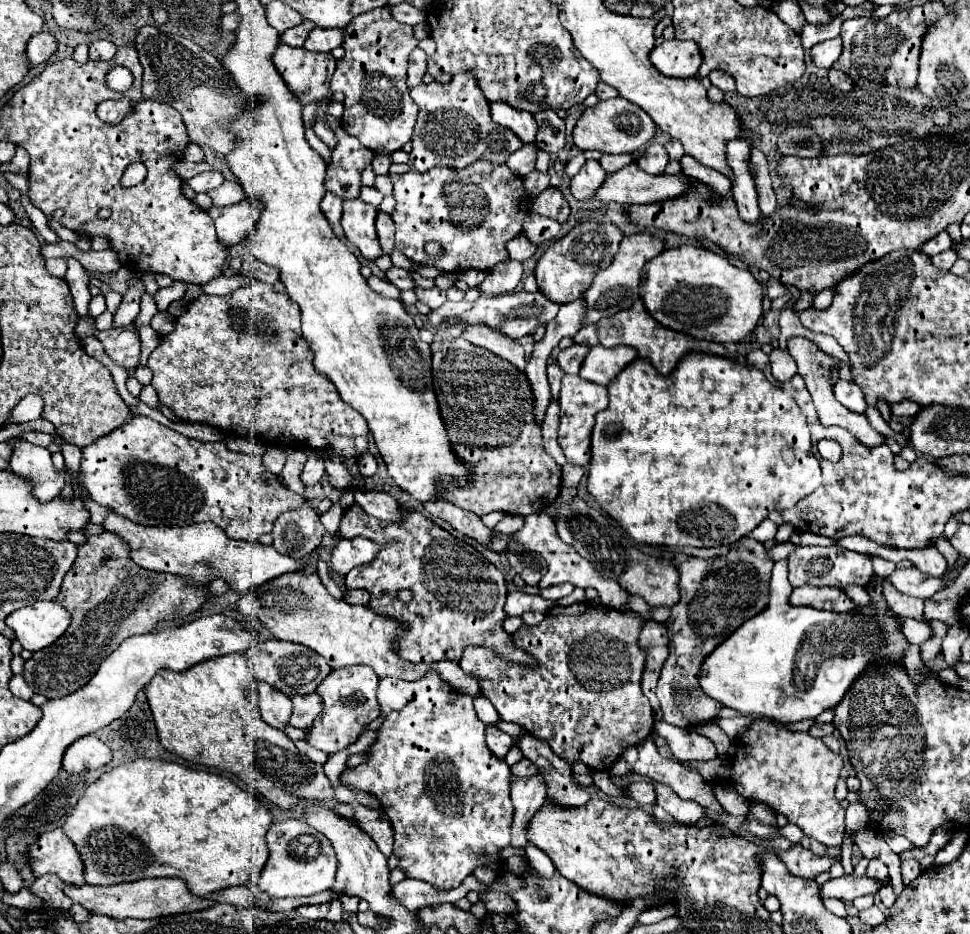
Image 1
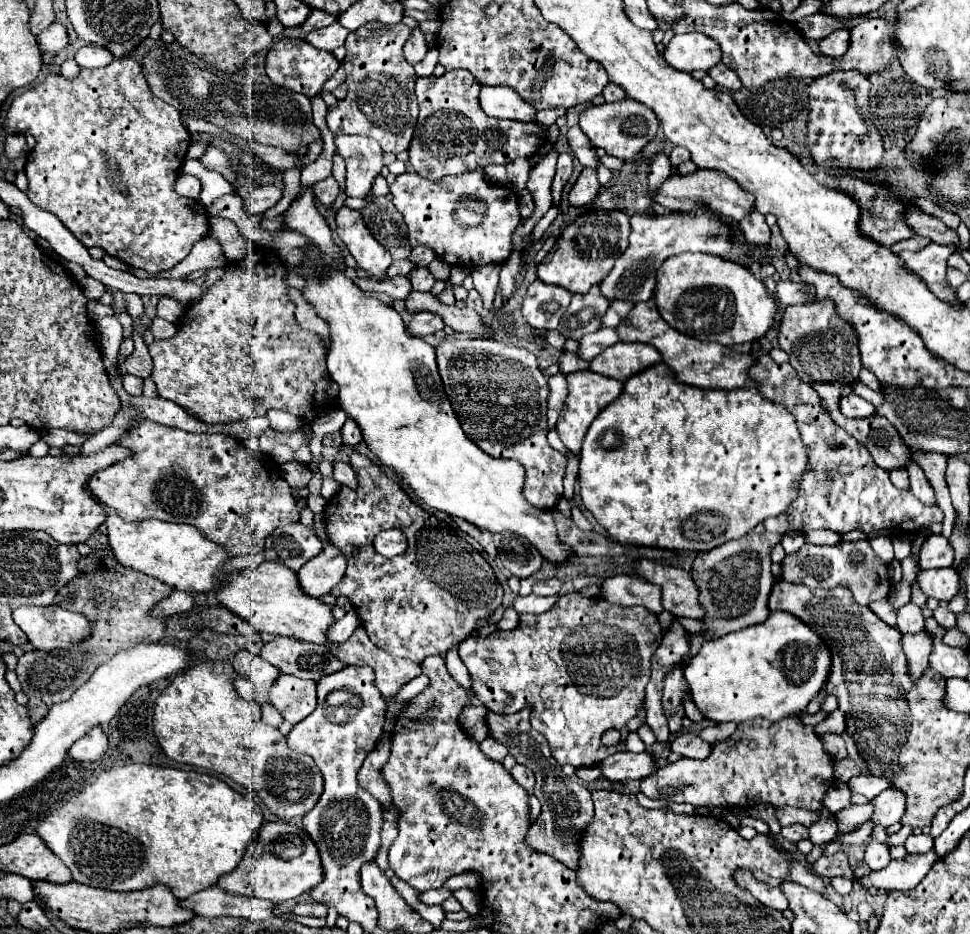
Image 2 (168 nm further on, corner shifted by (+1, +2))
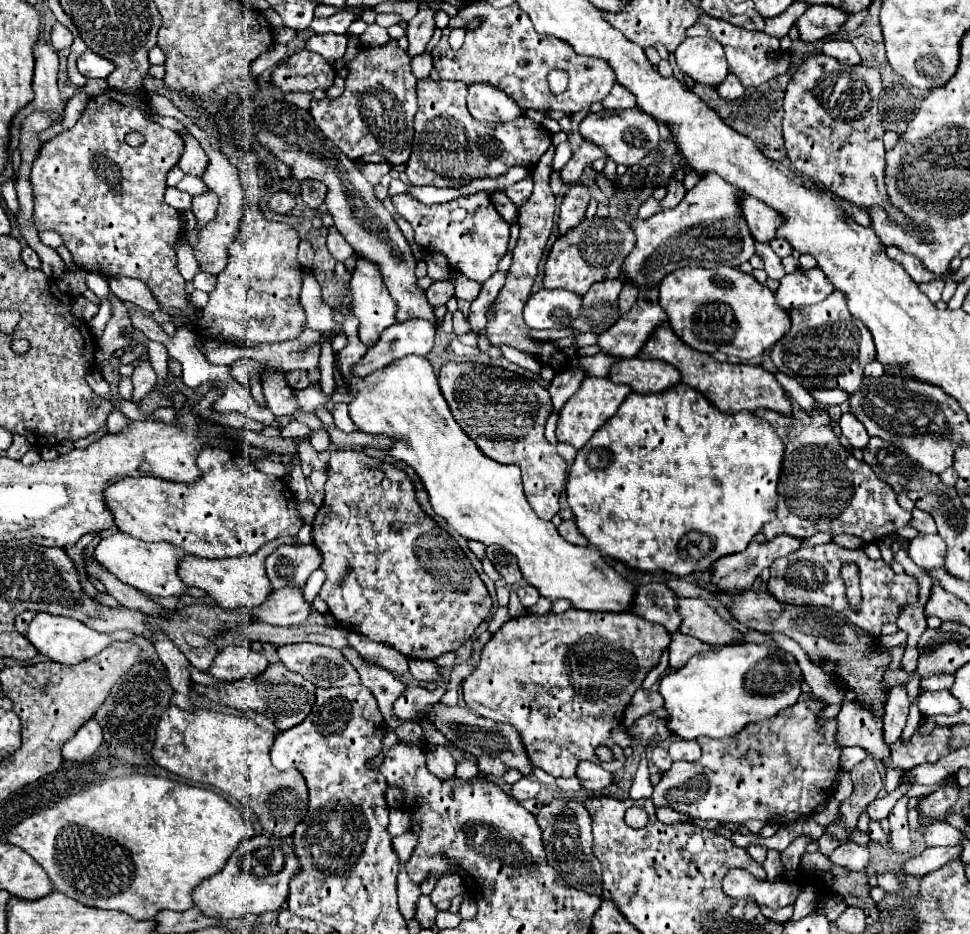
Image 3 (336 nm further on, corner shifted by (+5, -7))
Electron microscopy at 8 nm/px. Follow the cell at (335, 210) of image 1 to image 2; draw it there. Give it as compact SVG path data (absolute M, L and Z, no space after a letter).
M330 175L330 177L314 183L314 185L312 185L312 191L314 191L316 199L318 199L322 205L330 207L332 201L336 199L336 195L338 195L338 183L336 183L336 179Z

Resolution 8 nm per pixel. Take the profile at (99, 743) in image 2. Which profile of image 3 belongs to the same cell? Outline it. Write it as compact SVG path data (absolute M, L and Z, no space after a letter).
M88 720L74 738L70 738L64 748L62 748L62 756L64 760L70 762L84 762L88 760L102 744L102 728L98 726L96 720Z

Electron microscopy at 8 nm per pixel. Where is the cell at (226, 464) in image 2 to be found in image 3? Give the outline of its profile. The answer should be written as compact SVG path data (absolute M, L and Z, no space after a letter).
M202 448L196 464L202 476L190 484L138 476L108 486L104 502L118 530L146 542L168 540L200 558L232 558L258 552L266 542L294 536L302 528L292 490L280 478L256 470L244 454Z

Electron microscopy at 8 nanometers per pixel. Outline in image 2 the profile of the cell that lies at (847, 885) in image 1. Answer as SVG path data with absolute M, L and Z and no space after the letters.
M930 849L928 853L922 855L904 855L898 861L890 861L888 867L870 873L864 879L858 879L866 889L868 887L876 887L876 889L900 889L900 891L908 891L912 887L916 887L926 873L930 871L932 863L936 863L938 853L934 849Z

